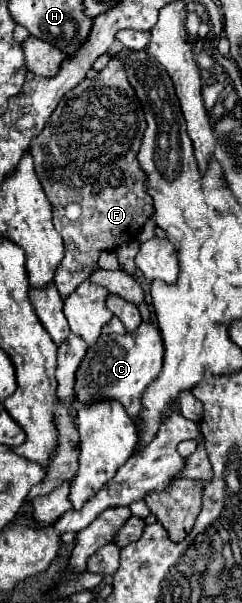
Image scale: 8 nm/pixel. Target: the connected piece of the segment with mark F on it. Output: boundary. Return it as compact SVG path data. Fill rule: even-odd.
M113 55L95 79L85 79L59 101L47 129L43 129L31 145L35 173L45 189L47 201L51 203L53 225L65 243L65 259L55 273L55 285L63 297L71 295L75 287L89 277L89 273L97 267L97 257L103 249L113 251L121 243L137 239L141 227L153 215L153 199L147 193L147 173L139 167L137 159L145 127L145 115L135 89L127 79L125 61L119 55ZM67 205L79 205L79 209L83 209L81 215L77 219L69 219L65 213Z

